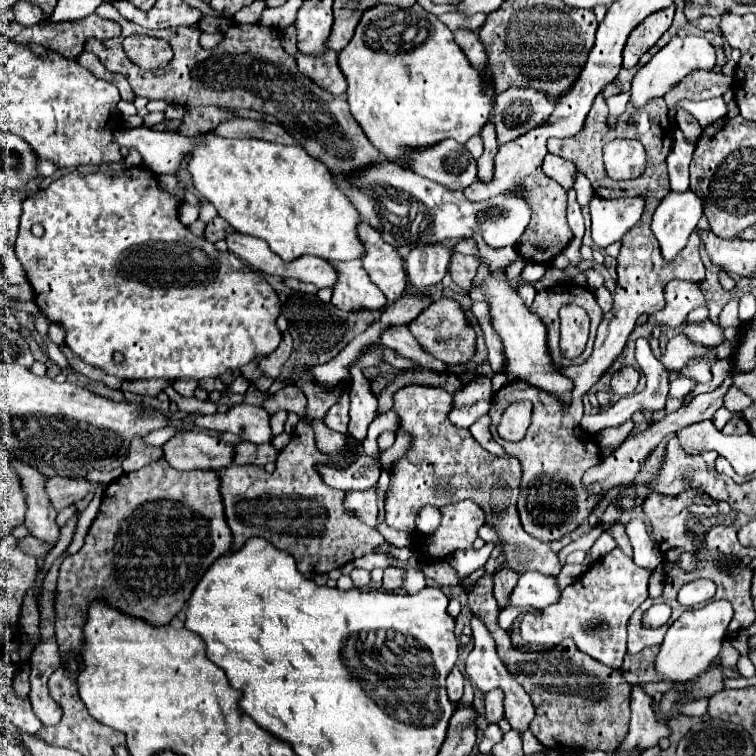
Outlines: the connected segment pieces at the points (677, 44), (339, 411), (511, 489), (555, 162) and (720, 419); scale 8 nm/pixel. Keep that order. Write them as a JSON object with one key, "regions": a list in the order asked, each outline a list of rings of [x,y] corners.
{"regions":[[[[688,34],[688,36],[674,36],[662,50],[658,50],[654,56],[652,56],[652,60],[646,64],[646,66],[642,66],[638,72],[636,72],[636,76],[634,76],[634,80],[632,80],[632,90],[630,90],[630,94],[632,94],[632,104],[636,106],[636,108],[644,108],[644,104],[652,98],[652,96],[664,96],[672,86],[676,86],[688,72],[692,72],[692,70],[698,70],[698,68],[702,68],[702,70],[712,70],[712,66],[716,64],[716,56],[714,56],[714,48],[712,48],[712,44],[706,40],[706,38],[702,38],[702,36],[692,36],[692,34]]],[[[350,380],[344,384],[338,402],[336,402],[336,404],[326,412],[326,416],[324,416],[324,424],[326,424],[330,430],[346,432],[346,428],[348,428],[348,420],[350,420],[350,418],[348,418],[348,406],[350,406],[348,392],[350,392]]],[[[412,384],[394,394],[394,412],[400,416],[400,428],[412,436],[412,448],[404,458],[396,460],[390,470],[386,524],[394,530],[414,532],[414,518],[422,506],[442,506],[448,496],[456,500],[468,498],[468,490],[464,490],[464,486],[472,486],[472,500],[486,512],[486,522],[496,526],[496,544],[502,544],[506,566],[520,574],[536,570],[548,576],[558,576],[562,570],[558,554],[550,548],[550,544],[526,536],[526,532],[522,532],[522,524],[518,524],[516,498],[518,480],[522,478],[518,460],[512,456],[496,458],[488,454],[466,428],[458,428],[448,420],[452,409],[452,395],[444,388]]],[[[548,154],[548,156],[546,156],[546,168],[544,168],[544,172],[546,172],[552,180],[560,182],[566,190],[572,190],[574,180],[576,180],[576,168],[574,168],[574,164],[570,164],[568,160],[562,160],[560,156]]],[[[720,408],[716,414],[714,414],[714,426],[718,426],[720,430],[726,426],[726,422],[728,420],[732,420],[732,418],[744,418],[742,416],[742,412],[730,412],[730,410],[726,410],[726,408]]]]}

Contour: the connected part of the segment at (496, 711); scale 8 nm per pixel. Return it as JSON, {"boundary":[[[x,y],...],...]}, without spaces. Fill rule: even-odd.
{"boundary":[[[492,690],[484,695],[485,719],[488,723],[498,723],[504,718],[503,692]]]}

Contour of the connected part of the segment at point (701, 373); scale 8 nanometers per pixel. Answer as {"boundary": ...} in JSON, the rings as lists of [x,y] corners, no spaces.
{"boundary":[[[698,358],[694,362],[690,362],[686,368],[680,370],[684,376],[688,378],[696,378],[698,382],[710,382],[712,374],[710,374],[710,364],[704,358]]]}

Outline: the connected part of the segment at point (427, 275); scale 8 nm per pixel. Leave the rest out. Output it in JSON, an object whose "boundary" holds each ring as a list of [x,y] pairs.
{"boundary":[[[418,244],[406,256],[406,274],[414,288],[438,284],[448,268],[452,252],[444,244]]]}

